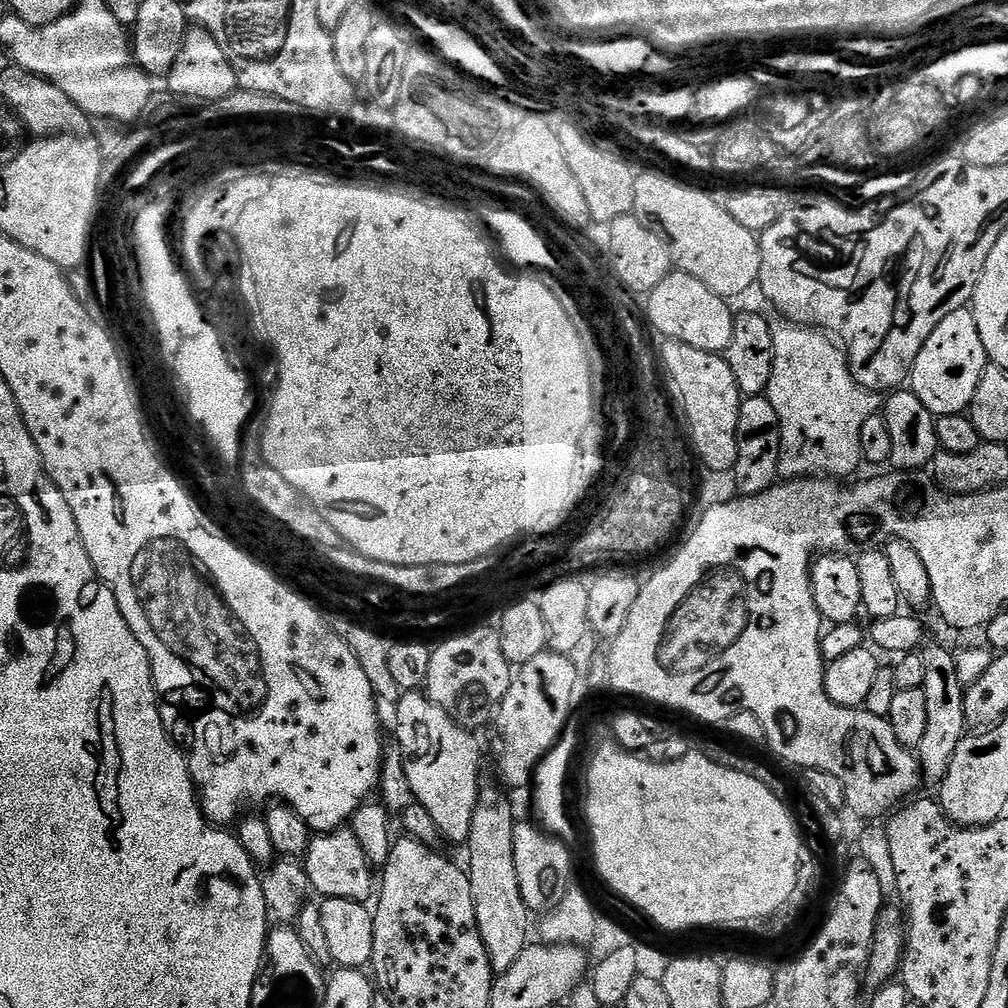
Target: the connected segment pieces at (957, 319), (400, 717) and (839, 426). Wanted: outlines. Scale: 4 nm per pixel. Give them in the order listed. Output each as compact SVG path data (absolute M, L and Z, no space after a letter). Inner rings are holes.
M971 307L959 308L954 310L954 314L946 314L946 318L942 318L942 322L934 326L934 334L926 338L910 373L910 391L933 416L959 416L967 413L974 398L974 390L978 390L978 382L982 382L982 374L988 369L989 363L986 350L982 346L982 334L978 334L978 322L974 322Z
M423 691L404 692L394 705L396 712L396 740L400 753L404 756L406 778L410 778L410 790L415 803L422 805L434 820L439 835L452 844L463 845L470 834L470 822L474 818L476 799L480 796L480 744L469 729L457 724L456 720L429 700Z
M791 322L777 323L772 330L772 341L774 342L774 350L772 351L772 373L770 374L770 382L768 383L767 398L774 406L774 410L778 410L778 422L780 423L780 476L784 478L803 478L806 476L815 476L817 478L844 478L840 476L848 476L855 470L859 464L862 464L860 454L860 435L862 434L862 422L866 422L866 418L877 415L882 408L882 396L879 392L871 392L866 390L856 381L852 372L848 368L848 357L841 345L836 344L829 333L815 327L805 326L803 324L793 324Z

